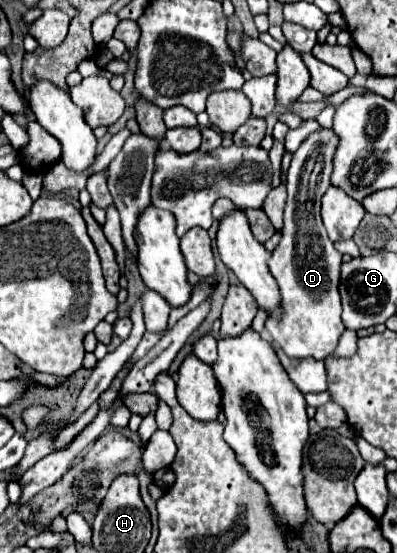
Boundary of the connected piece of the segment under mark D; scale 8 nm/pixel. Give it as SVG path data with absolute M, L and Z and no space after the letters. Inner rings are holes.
M321 128L311 134L291 158L287 174L287 206L283 216L283 232L277 248L269 260L269 272L277 280L281 292L281 316L279 320L267 316L265 330L293 358L317 358L325 360L335 348L345 326L341 322L341 254L329 240L325 226L321 224L321 196L331 186L329 176L333 170L333 152L337 148L337 136L331 130Z

